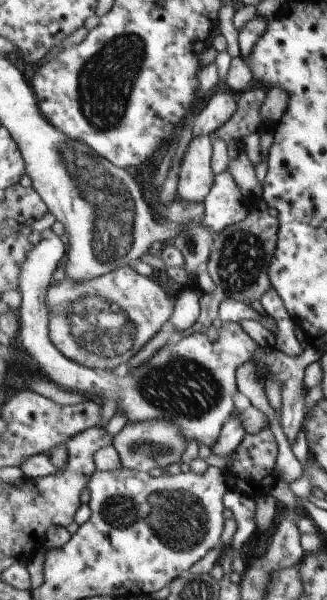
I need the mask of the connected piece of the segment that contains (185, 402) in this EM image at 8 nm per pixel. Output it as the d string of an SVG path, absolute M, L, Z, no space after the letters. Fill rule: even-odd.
M50 227L41 234L41 240L28 254L20 272L20 289L23 302L18 310L20 340L26 353L32 358L41 376L62 388L76 390L92 400L116 400L127 422L138 424L144 420L172 420L184 428L188 441L196 440L208 448L216 444L223 426L236 414L234 394L239 390L237 372L261 347L239 322L226 321L218 331L219 337L212 342L205 334L194 333L179 338L156 351L151 358L126 374L123 370L100 372L64 356L52 342L50 333L51 309L48 287L54 272L67 256L66 246Z

